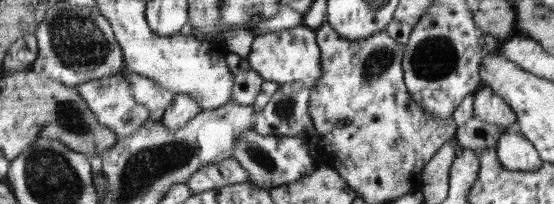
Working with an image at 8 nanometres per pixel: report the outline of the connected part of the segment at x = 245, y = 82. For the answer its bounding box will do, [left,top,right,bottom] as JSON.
[226,53,262,106]

